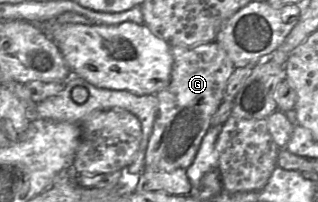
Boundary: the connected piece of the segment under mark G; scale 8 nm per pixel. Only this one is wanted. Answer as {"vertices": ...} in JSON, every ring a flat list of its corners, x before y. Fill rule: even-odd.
{"vertices":[[217,41,192,47,171,46,171,54,173,64,170,82,155,94,159,101,159,107,145,154,145,169,148,171,186,170,193,163,201,142,211,127,211,119,224,99,227,82,235,68,228,54]]}

